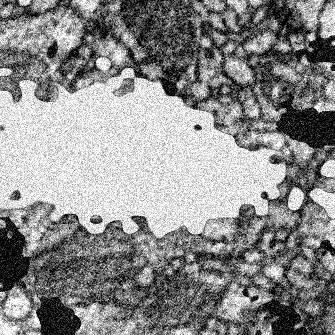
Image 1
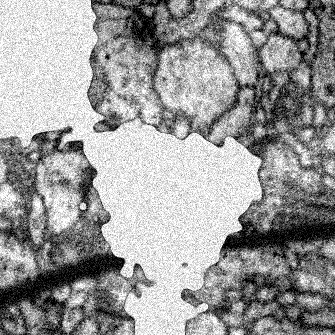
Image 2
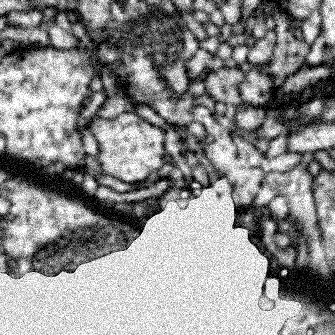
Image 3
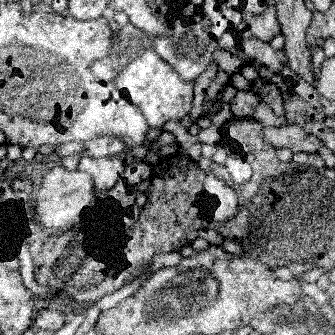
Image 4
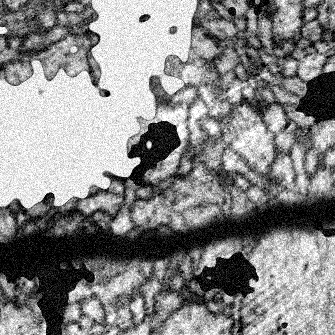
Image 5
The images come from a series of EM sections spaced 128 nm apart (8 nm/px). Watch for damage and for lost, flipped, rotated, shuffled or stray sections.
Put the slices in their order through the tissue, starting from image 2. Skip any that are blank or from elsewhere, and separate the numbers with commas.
2, 4, 1, 3, 5

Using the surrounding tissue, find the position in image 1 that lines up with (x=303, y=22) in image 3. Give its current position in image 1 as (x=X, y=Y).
(x=303, y=27)

